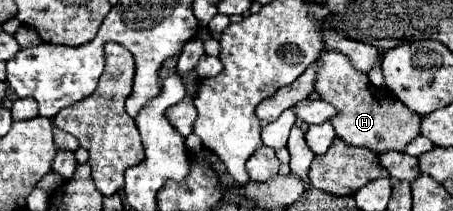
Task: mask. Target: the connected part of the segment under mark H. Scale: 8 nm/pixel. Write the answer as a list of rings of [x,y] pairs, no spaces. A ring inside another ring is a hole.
[[[337,50],[321,52],[315,92],[321,100],[335,106],[337,114],[329,122],[333,124],[337,138],[345,140],[351,146],[363,146],[377,154],[387,150],[405,150],[407,144],[421,134],[419,114],[411,112],[387,88],[373,86],[367,74],[355,70],[353,62]]]

